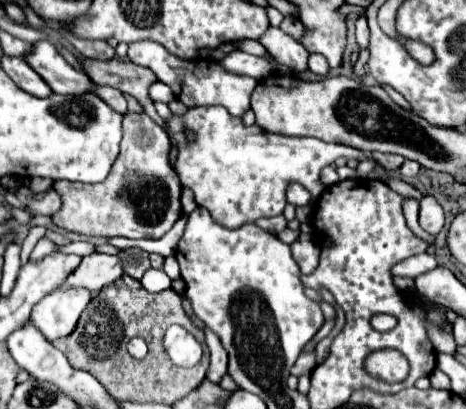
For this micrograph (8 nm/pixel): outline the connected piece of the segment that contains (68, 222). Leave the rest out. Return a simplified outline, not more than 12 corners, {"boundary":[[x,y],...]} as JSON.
{"boundary":[[126,114],[104,182],[54,182],[58,228],[164,236],[182,216],[170,138]]}

